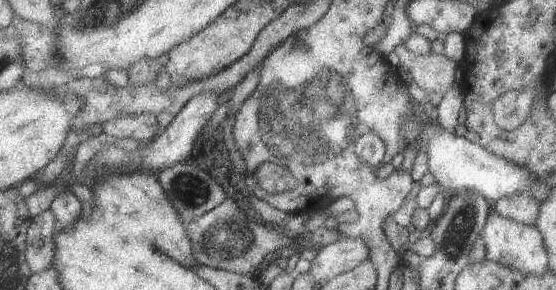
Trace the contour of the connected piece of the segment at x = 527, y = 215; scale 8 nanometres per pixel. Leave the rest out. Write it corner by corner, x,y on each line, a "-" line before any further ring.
526,191
524,193
518,193
518,195
508,195
508,197
502,197
493,204
493,209
498,211
500,215
516,220
518,223
524,223
524,225
536,225
536,219
538,219
538,205
539,202
530,197

